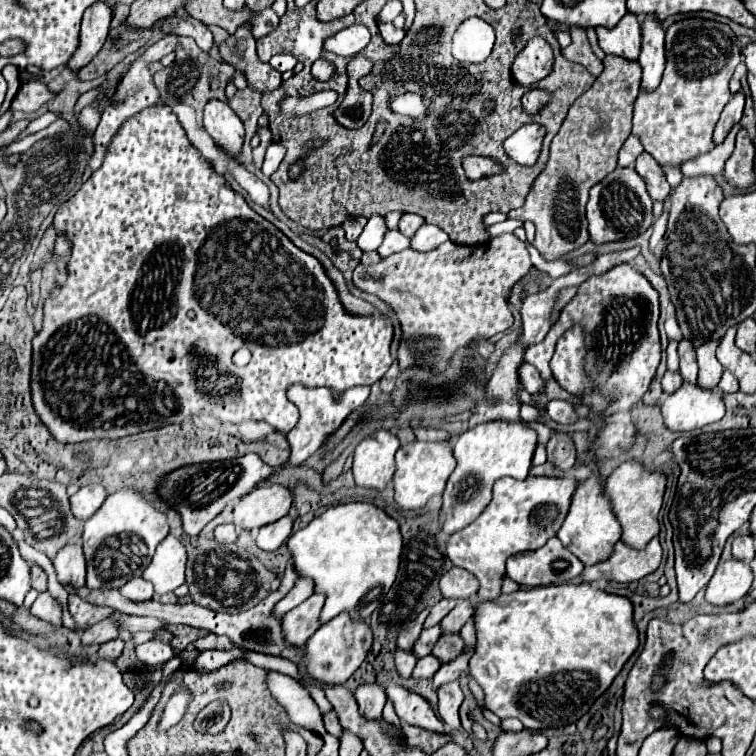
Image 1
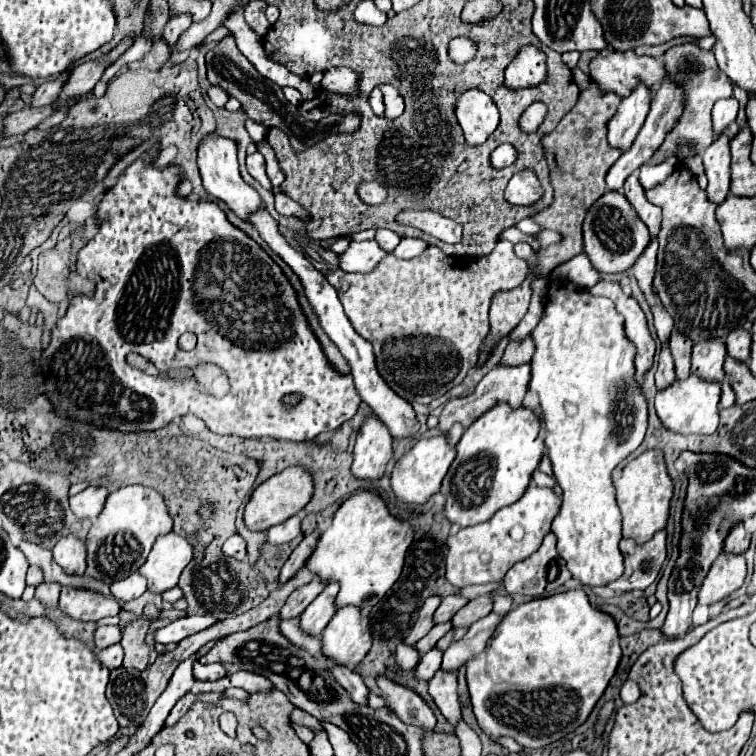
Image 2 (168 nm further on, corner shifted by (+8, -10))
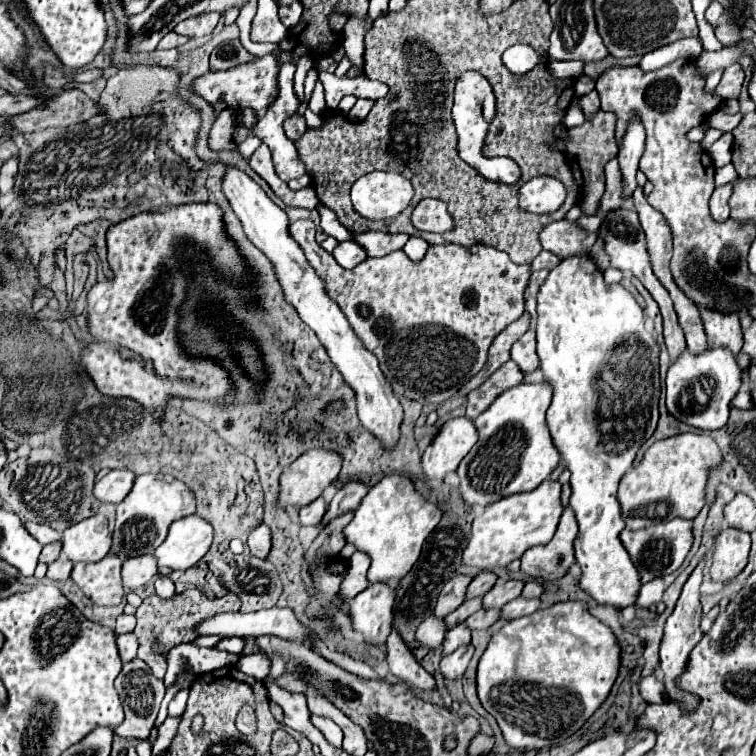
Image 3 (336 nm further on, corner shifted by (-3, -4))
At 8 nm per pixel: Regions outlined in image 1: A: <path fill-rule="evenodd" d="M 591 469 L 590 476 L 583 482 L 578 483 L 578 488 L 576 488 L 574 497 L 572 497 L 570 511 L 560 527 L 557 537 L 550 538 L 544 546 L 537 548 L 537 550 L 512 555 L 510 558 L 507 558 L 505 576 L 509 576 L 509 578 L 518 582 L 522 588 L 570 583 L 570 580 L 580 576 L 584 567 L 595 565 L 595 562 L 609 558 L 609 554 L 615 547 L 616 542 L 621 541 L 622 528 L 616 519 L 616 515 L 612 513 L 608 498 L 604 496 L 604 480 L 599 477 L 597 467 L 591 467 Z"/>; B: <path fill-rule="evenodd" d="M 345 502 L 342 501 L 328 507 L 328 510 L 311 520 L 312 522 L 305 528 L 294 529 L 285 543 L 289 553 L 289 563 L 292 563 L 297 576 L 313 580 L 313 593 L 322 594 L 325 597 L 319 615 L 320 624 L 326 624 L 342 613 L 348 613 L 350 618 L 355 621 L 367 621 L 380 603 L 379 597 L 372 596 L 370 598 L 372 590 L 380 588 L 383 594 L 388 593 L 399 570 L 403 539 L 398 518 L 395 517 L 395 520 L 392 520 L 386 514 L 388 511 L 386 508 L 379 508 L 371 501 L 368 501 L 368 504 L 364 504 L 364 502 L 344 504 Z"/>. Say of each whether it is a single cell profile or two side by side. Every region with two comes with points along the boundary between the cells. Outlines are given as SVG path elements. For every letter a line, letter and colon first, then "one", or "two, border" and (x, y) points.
A: two, border (558, 537), (559, 541), (584, 566)
B: one

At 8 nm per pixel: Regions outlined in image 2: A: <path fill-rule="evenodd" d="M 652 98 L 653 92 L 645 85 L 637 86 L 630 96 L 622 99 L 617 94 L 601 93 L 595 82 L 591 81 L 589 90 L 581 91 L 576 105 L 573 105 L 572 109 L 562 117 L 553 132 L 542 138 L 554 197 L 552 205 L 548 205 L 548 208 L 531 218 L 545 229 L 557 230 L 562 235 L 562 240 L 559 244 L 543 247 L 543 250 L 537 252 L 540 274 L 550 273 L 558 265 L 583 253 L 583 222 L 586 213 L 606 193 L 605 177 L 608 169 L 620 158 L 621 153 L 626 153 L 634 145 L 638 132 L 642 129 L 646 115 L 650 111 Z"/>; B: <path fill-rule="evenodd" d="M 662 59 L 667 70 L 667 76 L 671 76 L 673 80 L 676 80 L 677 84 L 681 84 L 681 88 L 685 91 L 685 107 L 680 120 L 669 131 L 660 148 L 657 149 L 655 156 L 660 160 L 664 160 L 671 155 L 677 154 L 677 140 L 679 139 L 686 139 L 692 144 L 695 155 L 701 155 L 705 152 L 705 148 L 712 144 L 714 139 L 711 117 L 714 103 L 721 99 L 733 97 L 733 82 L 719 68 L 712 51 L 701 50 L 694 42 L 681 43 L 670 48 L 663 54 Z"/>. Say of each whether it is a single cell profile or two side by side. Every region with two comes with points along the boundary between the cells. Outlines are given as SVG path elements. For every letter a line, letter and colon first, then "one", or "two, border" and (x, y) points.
A: two, border (623, 99), (606, 124), (607, 143), (621, 152)
B: one

